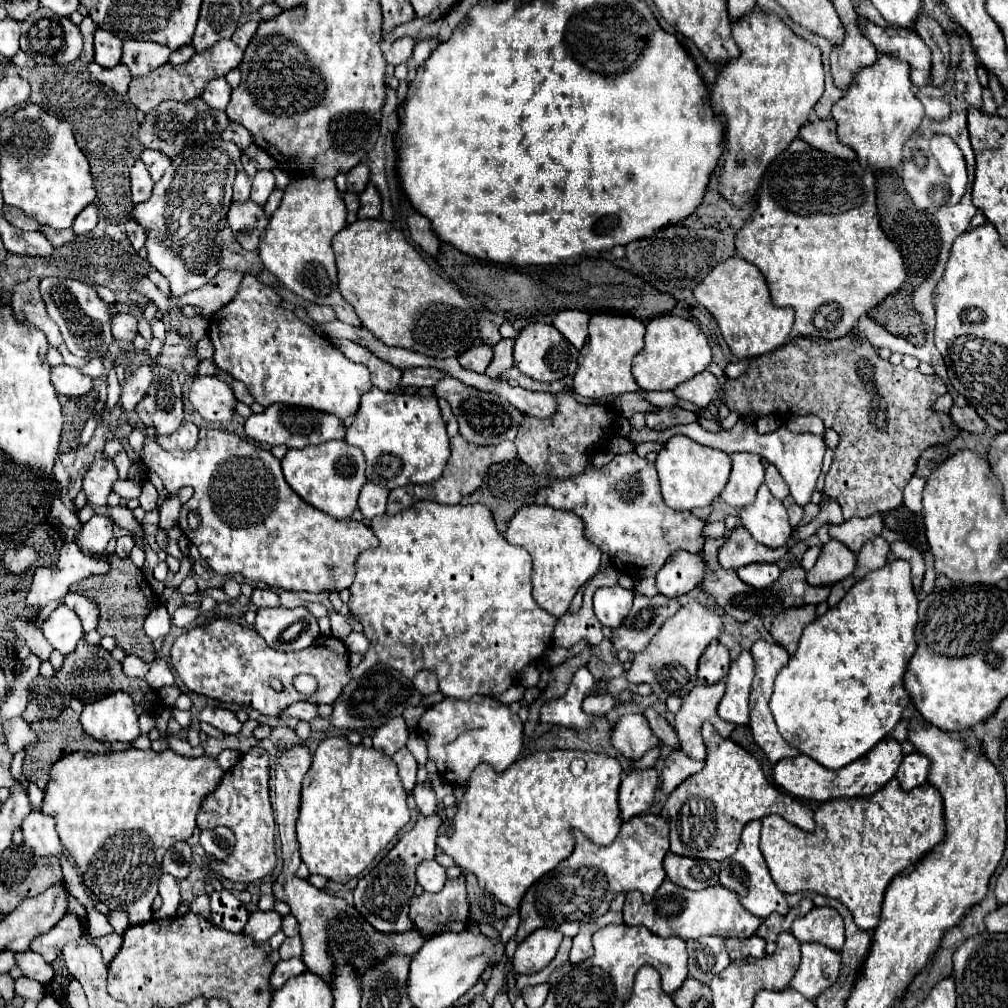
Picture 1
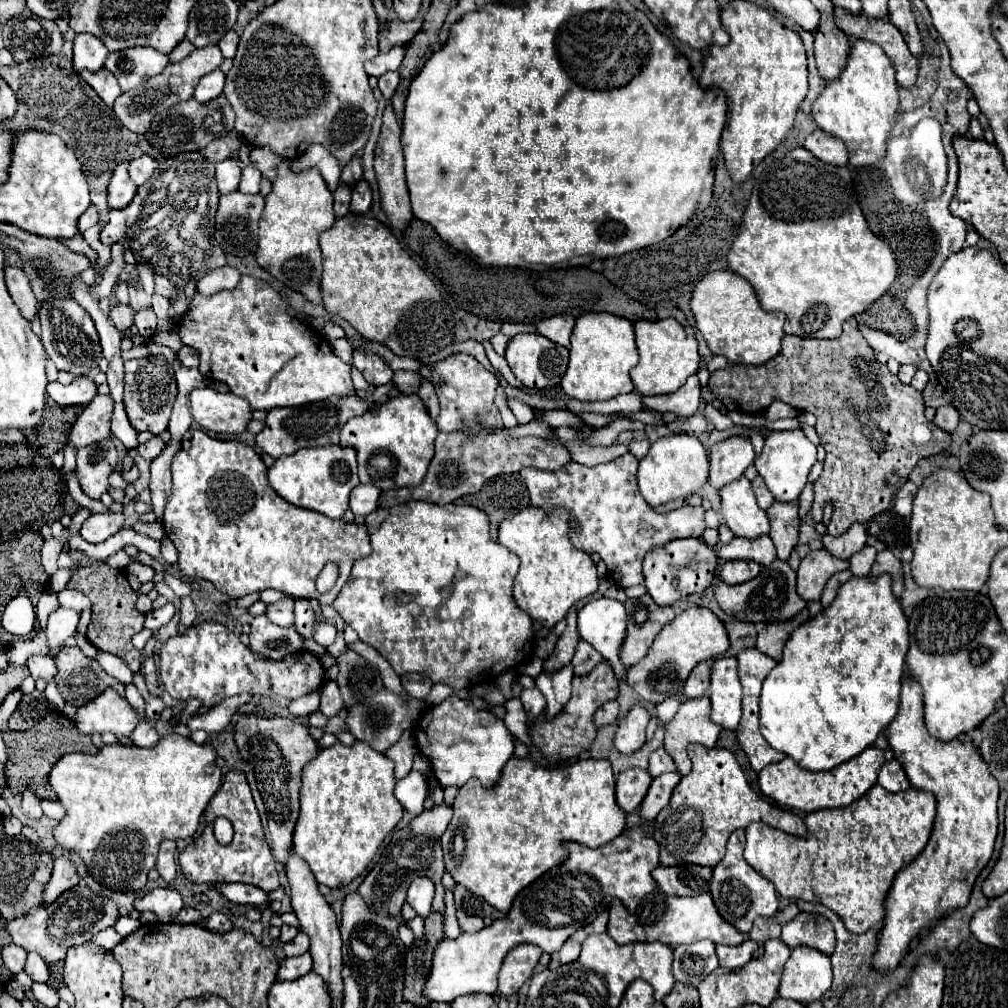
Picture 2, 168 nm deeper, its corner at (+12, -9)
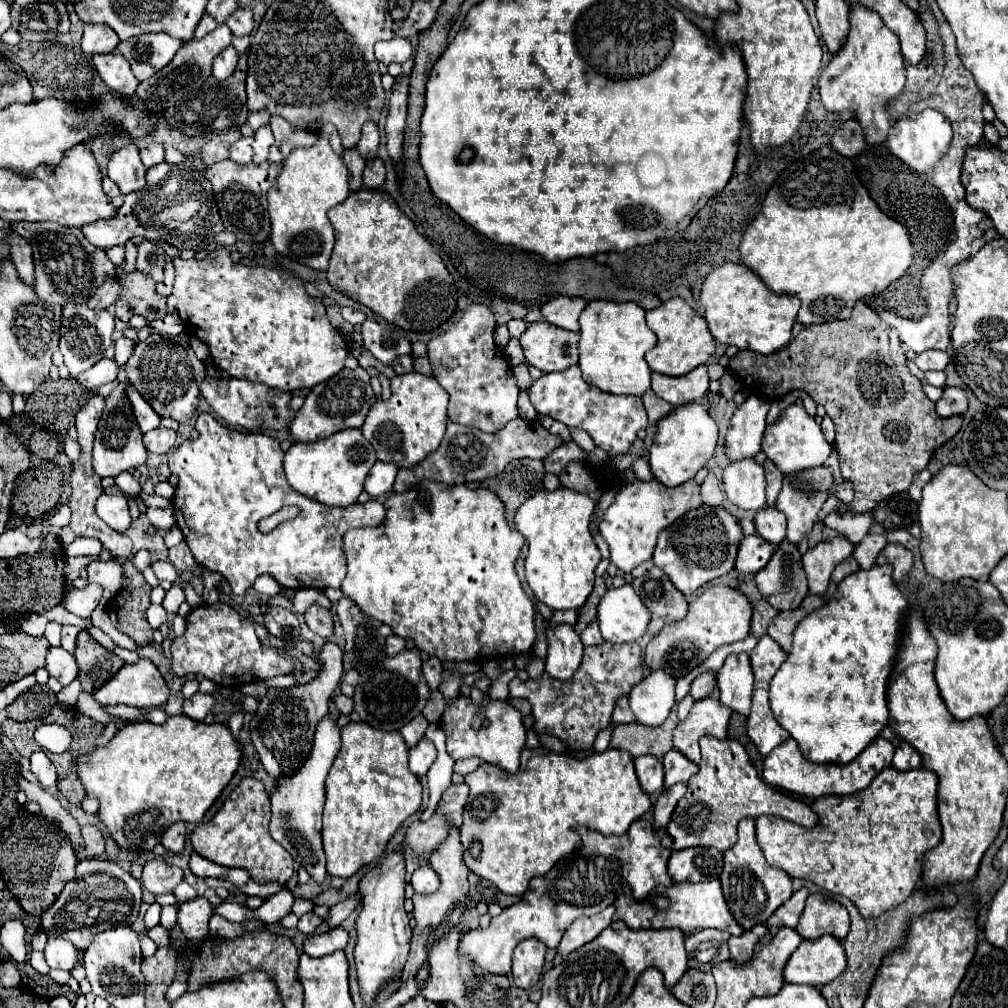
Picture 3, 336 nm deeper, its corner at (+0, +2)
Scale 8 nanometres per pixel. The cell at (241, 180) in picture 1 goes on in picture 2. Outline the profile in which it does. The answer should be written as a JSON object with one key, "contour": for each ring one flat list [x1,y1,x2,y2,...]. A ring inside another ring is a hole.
{"contour":[[228,158,224,162,218,162,216,164,218,190,222,194,230,194,230,192,238,190,240,174,242,174,242,162,240,162,240,158]]}

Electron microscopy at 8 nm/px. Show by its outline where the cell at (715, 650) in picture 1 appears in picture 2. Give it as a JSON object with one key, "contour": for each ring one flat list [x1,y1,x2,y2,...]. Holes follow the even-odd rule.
{"contour":[[700,662,700,666,696,666,696,670,692,670,692,674,688,676,688,682,684,684,684,698,692,700,692,698,706,696,708,686,710,686,710,664]]}

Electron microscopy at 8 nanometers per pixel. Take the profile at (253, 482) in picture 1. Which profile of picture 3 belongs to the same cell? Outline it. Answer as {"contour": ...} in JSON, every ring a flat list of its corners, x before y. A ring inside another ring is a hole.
{"contour":[[200,413,196,419,198,439,186,439,180,447,176,447,170,457,168,466,170,473,178,477,172,506,176,515,176,525,184,533,184,541,188,543,198,565,220,573,232,587,234,595,244,595,246,589,254,585,254,581,268,573,282,587,288,589,340,589,340,583,346,575,346,555,344,555,344,533,358,527,378,527,384,521,384,505,370,499,368,503,354,503,344,509,326,507,308,499,294,491,282,469,284,451,280,451,280,443,264,433,240,433,220,425,210,413],[284,505,300,507,296,519,278,525,278,529,270,533,258,531,258,521,270,517,280,511]]}

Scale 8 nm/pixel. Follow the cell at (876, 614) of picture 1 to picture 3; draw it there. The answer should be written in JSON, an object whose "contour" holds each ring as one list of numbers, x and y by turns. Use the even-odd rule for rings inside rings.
{"contour":[[876,565,868,571,860,569,848,575,824,607,800,621,792,651,770,681,770,707,776,721,796,739,806,759,814,763,850,763,886,727,886,685,906,631,904,615,908,615,908,611,910,603,892,579,892,565]]}

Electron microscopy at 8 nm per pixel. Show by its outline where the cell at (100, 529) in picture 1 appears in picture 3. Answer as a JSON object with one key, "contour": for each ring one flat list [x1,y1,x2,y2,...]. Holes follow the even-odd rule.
{"contour":[[108,493,100,495,96,501,96,511,98,517,118,533,124,533,132,523,128,501,124,495,108,495]]}

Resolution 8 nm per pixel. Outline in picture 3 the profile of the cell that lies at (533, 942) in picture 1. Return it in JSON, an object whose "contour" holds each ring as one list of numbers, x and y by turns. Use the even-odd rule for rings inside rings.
{"contour":[[530,937,516,945,512,959,512,975,516,987,530,989,538,983,544,967,544,955,546,955,546,947,540,939]]}

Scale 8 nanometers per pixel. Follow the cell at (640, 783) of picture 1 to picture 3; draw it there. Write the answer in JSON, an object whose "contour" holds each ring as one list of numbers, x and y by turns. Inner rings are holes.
{"contour":[[652,755,636,757,634,767,644,793,656,793,664,789,664,767,658,757]]}

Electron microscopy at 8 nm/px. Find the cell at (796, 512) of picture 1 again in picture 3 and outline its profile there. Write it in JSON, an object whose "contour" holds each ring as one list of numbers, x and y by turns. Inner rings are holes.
{"contour":[[816,467,814,471,798,471,796,475,784,477,784,485,778,495,776,509,782,511,788,519,788,535,786,537,790,543,798,545,804,537,810,535,812,525,816,523,818,511,822,509,828,493,832,493,832,487,834,487,834,475,828,467]]}

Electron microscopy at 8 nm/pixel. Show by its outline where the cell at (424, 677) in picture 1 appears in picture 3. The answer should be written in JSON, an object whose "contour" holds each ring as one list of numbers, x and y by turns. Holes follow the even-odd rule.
{"contour":[[430,657,428,661,424,661,422,675,428,681,430,689,438,689,438,685,442,683,442,661,436,657]]}

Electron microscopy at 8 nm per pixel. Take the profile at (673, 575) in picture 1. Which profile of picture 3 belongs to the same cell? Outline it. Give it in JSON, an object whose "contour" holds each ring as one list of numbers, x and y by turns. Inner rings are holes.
{"contour":[[706,505,690,511,690,515,684,515,684,519,678,519,672,527,660,533,654,549,654,563,670,577,678,591,692,595,704,583,734,569,736,551,742,537,744,535,738,521,726,509]]}

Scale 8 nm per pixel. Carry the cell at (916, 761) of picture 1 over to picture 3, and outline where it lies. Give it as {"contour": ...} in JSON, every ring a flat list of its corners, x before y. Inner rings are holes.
{"contour":[[900,743,900,747,894,753,892,759,892,767,898,771,912,771,912,769,920,769,922,767,922,759,920,753,916,749,912,749,908,743]]}

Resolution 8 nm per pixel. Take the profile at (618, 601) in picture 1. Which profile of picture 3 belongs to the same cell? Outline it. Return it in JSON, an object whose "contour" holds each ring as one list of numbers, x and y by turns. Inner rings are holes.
{"contour":[[630,585,608,587,598,605,600,633,610,643,640,641,650,621,648,609]]}

